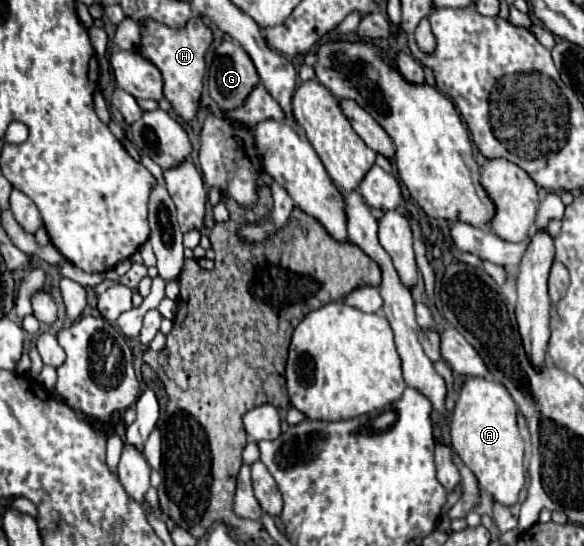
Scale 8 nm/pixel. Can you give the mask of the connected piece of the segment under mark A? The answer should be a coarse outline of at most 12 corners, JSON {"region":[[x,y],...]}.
{"region":[[467,378],[451,416],[453,450],[497,502],[525,484],[517,404]]}

